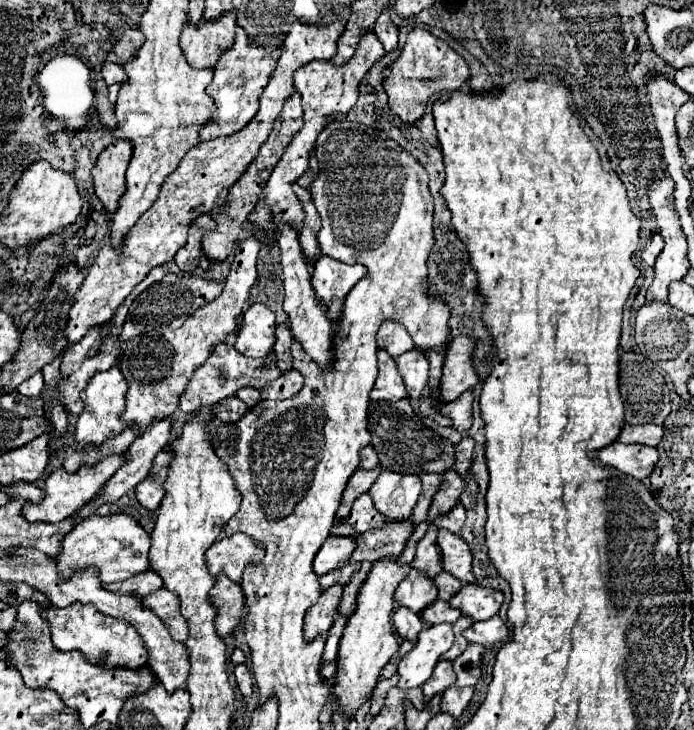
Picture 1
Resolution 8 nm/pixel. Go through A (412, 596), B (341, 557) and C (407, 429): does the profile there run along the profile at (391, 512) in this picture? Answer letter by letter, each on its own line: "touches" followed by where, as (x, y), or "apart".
A: apart
B: apart
C: touches (401, 472)

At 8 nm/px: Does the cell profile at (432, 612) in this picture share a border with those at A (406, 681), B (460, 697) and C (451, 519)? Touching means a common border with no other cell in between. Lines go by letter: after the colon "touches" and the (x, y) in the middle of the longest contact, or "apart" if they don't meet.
A: touches (439, 623)
B: apart
C: apart

